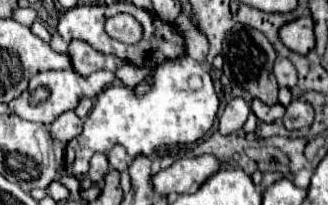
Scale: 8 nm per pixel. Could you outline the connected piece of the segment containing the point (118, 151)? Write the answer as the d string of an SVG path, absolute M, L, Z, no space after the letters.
M116 145L110 153L108 153L108 163L112 169L116 171L126 171L128 169L128 163L130 163L130 157L126 153L126 149L122 145Z

